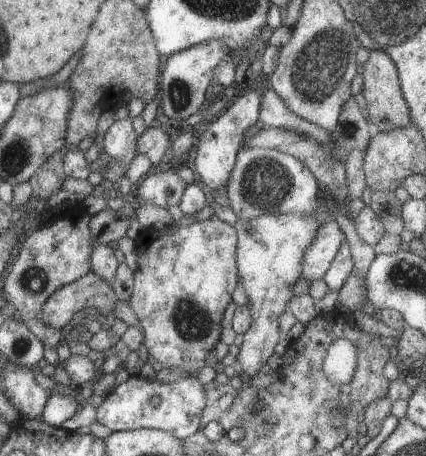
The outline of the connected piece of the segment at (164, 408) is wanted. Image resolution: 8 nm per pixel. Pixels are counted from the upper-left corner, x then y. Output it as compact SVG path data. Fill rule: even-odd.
M137 374L109 391L96 409L96 421L113 432L151 428L171 433L173 437L183 440L201 428L205 405L205 386L197 377L186 375L176 382L161 383L157 379L151 381Z

